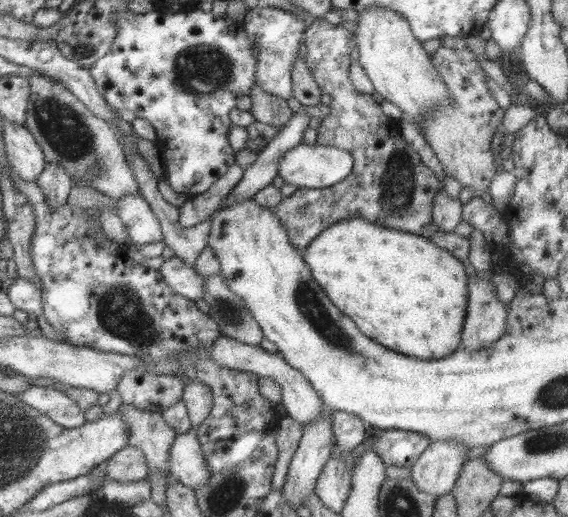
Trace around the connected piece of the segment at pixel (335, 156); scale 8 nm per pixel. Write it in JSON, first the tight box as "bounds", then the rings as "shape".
{"bounds":[277,143,354,191],"shape":[[[298,143],[277,162],[277,176],[285,184],[296,188],[307,188],[319,191],[329,188],[339,181],[342,181],[352,171],[354,159],[349,150],[339,149],[328,145]]]}

